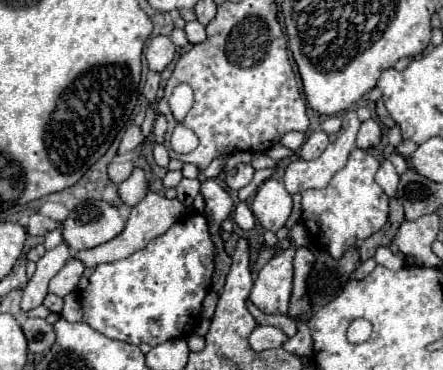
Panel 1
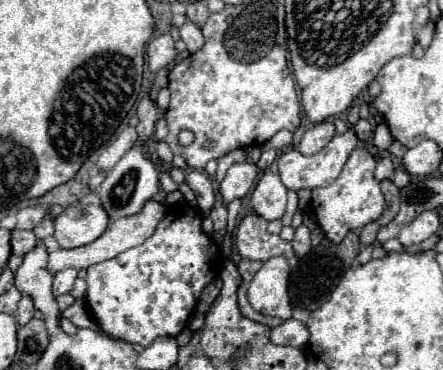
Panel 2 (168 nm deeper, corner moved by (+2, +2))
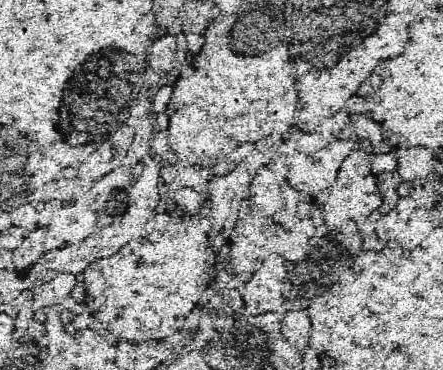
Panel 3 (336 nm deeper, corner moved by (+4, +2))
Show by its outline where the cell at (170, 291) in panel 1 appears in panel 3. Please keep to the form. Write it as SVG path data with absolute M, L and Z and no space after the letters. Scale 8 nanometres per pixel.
M159 213L147 221L147 229L157 229L163 237L151 243L147 235L133 235L127 245L109 257L101 257L85 269L85 287L89 299L97 307L97 319L121 341L165 339L171 333L181 331L185 317L197 305L203 291L210 288L216 278L216 260L207 235L203 235L189 215Z

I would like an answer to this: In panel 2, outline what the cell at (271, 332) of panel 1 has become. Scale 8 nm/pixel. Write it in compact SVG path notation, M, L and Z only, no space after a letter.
M287 319L283 325L271 329L269 335L273 345L293 345L293 347L303 347L309 339L309 331L303 323L297 319Z

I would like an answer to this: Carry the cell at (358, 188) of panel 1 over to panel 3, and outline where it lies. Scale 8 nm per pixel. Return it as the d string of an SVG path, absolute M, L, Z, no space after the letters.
M355 149L341 165L337 181L333 183L333 187L317 197L319 205L321 205L321 213L323 219L329 227L341 227L347 219L355 219L359 215L369 215L373 213L381 203L383 203L383 195L379 193L377 185L375 185L375 175L371 173L371 167L367 163L367 159L363 157L363 153L359 149Z

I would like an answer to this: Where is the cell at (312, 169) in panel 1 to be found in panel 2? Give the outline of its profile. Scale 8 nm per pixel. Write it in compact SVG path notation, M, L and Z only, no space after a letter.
M347 129L343 135L333 135L333 139L327 143L327 147L321 149L319 153L311 155L311 157L301 155L297 149L289 149L289 151L285 151L277 159L279 177L281 177L283 185L287 189L293 189L293 191L299 191L299 189L317 189L317 187L331 185L339 177L345 161L349 159L349 155L351 155L351 151L355 147L357 147L357 135L353 133L353 129Z

